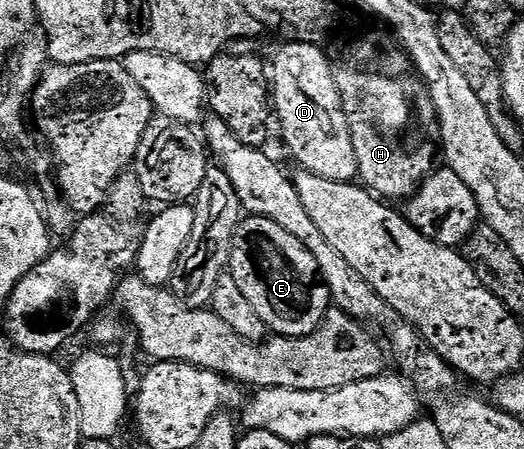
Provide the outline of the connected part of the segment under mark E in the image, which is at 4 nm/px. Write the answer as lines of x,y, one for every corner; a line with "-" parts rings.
245,215
241,219
232,243
230,275
234,282
238,282
238,290
242,290
242,295
250,301
250,306
254,306
254,314
262,318
269,333
278,336
309,336
328,313
328,288
320,278
320,267
318,262
314,262
314,254
310,254
310,250
306,250
306,246
302,246
294,234
282,230
278,222
270,222
270,218

